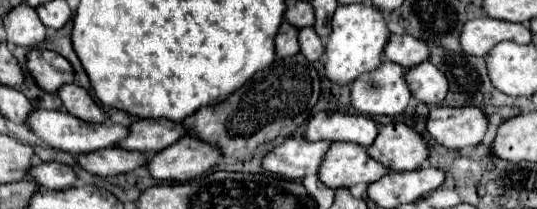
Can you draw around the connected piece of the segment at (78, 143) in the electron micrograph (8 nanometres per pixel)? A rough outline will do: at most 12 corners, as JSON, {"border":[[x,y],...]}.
{"border":[[34,109],[26,127],[72,155],[110,147],[122,125],[92,125],[66,111]]}

